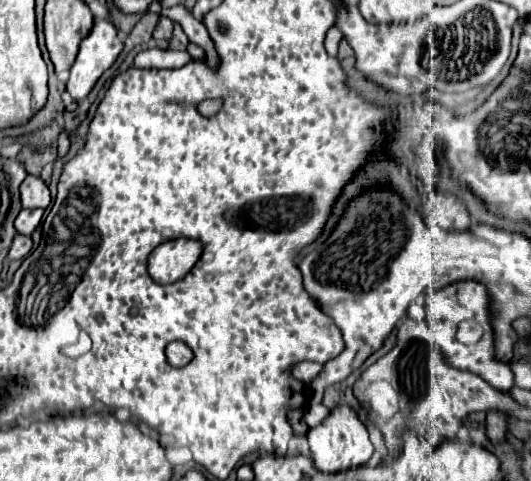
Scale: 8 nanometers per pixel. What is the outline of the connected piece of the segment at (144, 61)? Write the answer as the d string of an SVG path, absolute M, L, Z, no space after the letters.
M150 48L138 54L138 66L142 68L182 68L186 62L190 62L190 54L184 50Z

